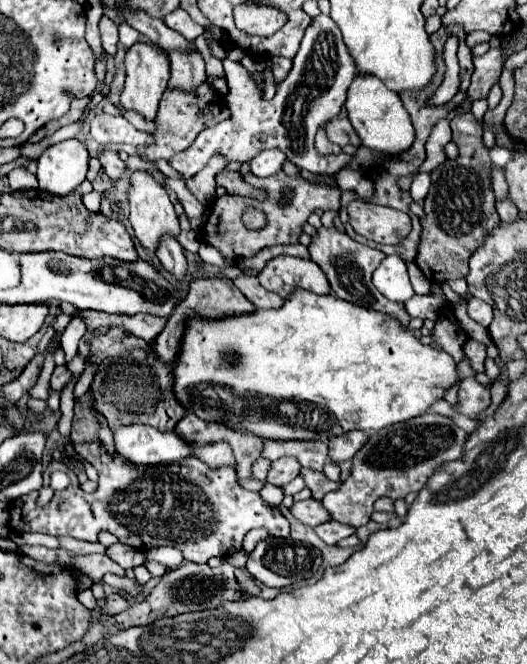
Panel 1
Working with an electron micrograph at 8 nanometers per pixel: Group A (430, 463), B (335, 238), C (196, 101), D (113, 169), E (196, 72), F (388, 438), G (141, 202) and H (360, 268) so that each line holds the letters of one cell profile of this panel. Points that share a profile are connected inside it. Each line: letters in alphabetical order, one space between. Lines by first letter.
A F
B H
C
D
E
G

